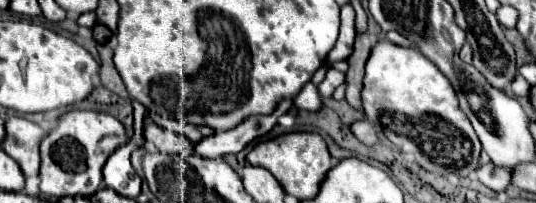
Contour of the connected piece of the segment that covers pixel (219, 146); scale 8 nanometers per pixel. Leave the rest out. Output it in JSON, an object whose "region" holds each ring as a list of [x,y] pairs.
{"region":[[[283,100],[277,110],[271,114],[271,116],[253,116],[253,118],[247,118],[245,122],[241,122],[239,126],[231,128],[231,130],[225,130],[225,132],[215,132],[207,138],[201,138],[201,142],[195,144],[195,152],[201,156],[201,158],[209,158],[209,160],[215,160],[227,152],[241,152],[251,140],[255,140],[257,136],[263,136],[267,134],[275,124],[277,124],[277,118],[283,116],[285,112],[289,112],[293,106],[291,100]]]}

